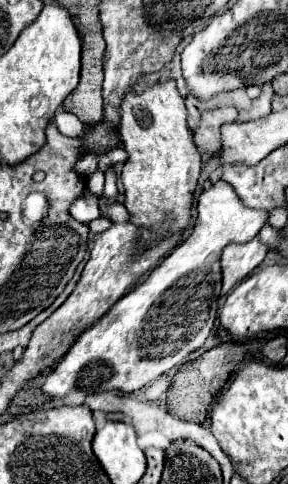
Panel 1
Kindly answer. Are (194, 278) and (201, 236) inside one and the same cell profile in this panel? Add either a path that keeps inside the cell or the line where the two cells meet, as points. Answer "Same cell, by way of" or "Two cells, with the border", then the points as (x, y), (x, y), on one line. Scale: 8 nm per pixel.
Same cell, by way of (199, 259)

